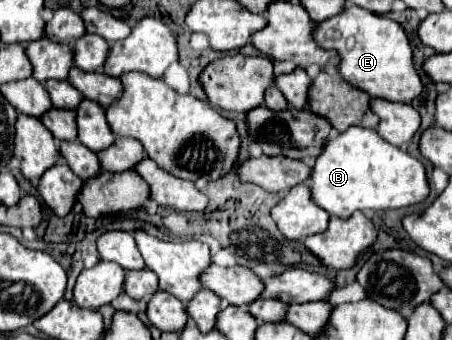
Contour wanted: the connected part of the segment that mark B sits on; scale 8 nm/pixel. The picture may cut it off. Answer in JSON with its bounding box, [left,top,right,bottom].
[311,126,429,218]

